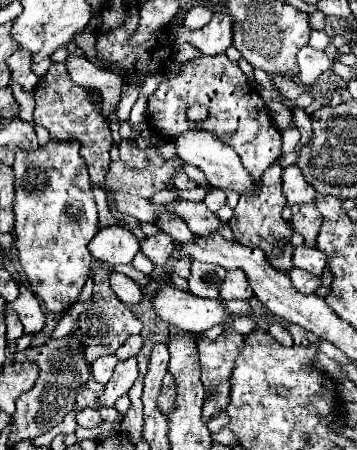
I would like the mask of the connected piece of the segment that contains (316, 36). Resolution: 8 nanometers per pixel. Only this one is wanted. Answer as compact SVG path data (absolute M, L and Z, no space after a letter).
M312 30L312 32L310 32L310 42L308 42L308 44L314 46L316 50L328 50L330 38L328 38L326 32L322 32L322 30Z

